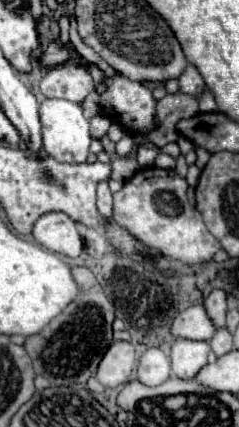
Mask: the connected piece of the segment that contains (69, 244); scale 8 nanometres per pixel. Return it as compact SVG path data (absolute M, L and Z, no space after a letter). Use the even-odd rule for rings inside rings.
M64 212L42 214L32 228L32 236L44 248L48 248L56 254L70 256L70 258L80 256L80 252L84 248L82 238L78 236L78 230L76 230L72 218L66 216Z

